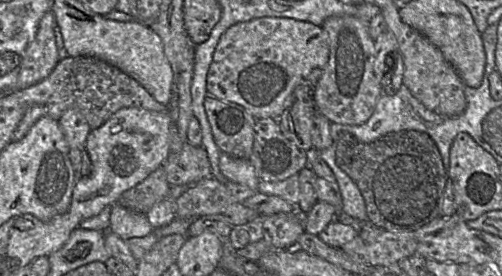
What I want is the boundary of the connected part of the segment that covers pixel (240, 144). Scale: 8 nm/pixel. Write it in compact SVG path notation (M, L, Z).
M207 96L204 108L216 145L221 152L249 159L253 149L257 119L244 107Z

